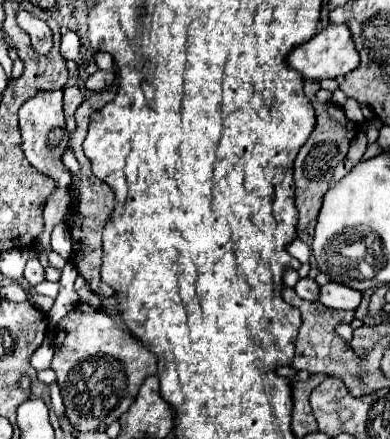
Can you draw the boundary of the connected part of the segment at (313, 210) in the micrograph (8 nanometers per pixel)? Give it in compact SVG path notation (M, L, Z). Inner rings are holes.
M305 81L305 95L311 101L315 113L317 113L317 125L313 129L313 133L309 135L309 139L305 141L305 145L301 147L297 159L295 159L295 199L299 203L299 223L297 223L297 233L303 233L319 215L321 203L323 203L323 195L329 189L329 181L333 175L333 169L345 159L347 149L351 139L357 135L357 125L351 123L343 109L339 109L333 103L317 103L315 93L319 89L317 81Z

